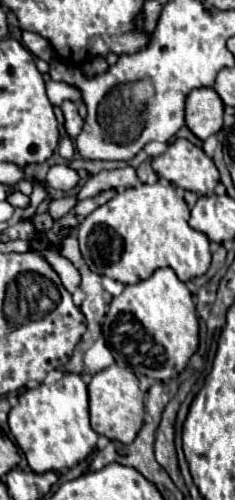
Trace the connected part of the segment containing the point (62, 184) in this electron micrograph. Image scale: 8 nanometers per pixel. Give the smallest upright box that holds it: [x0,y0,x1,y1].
[46,165,80,191]

